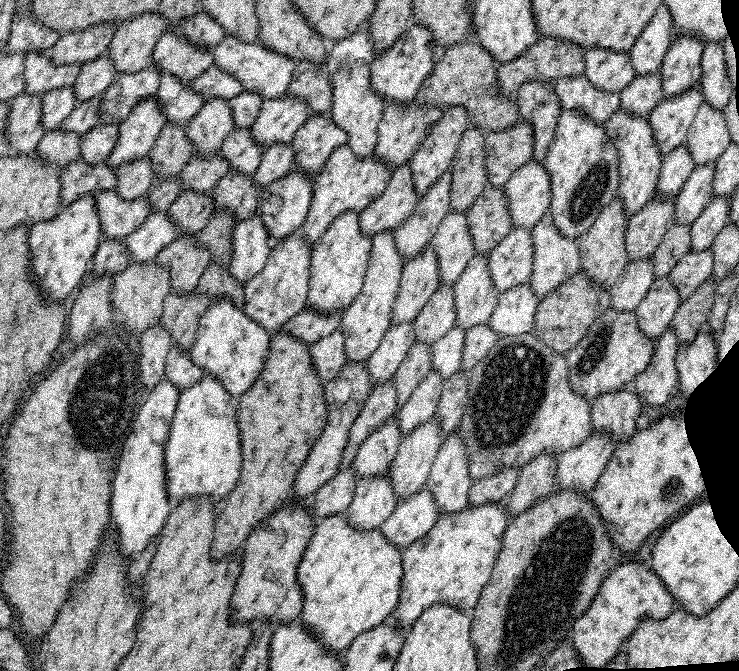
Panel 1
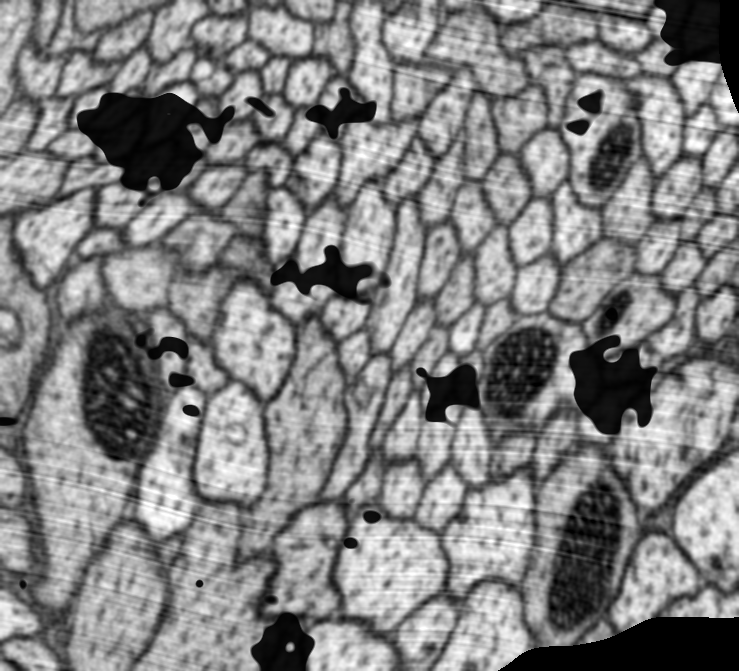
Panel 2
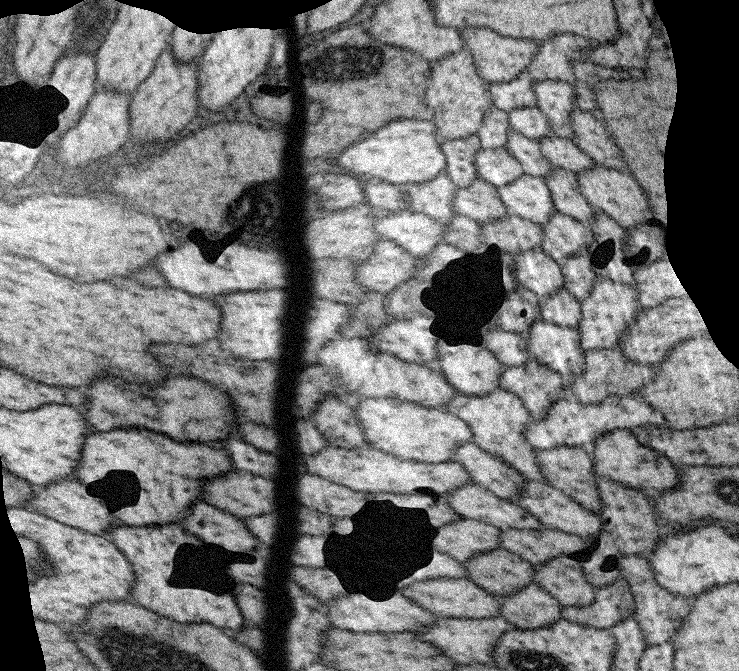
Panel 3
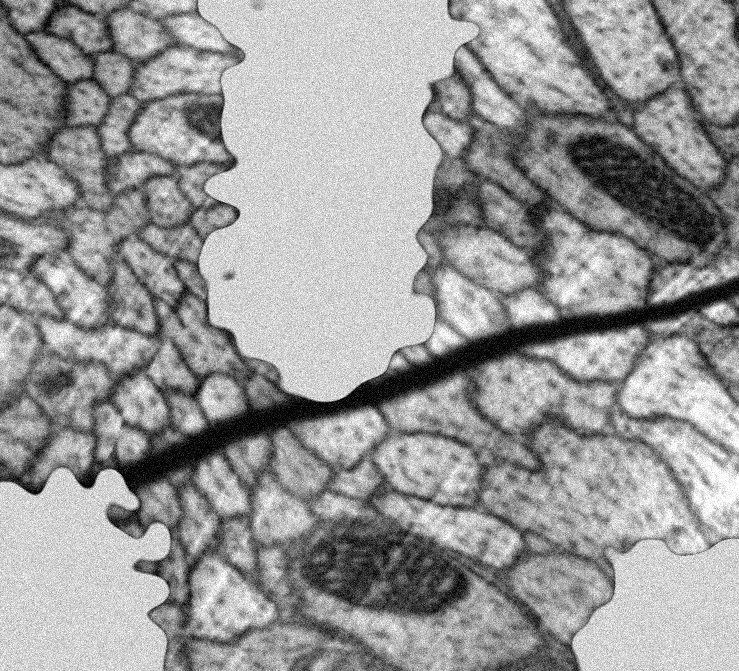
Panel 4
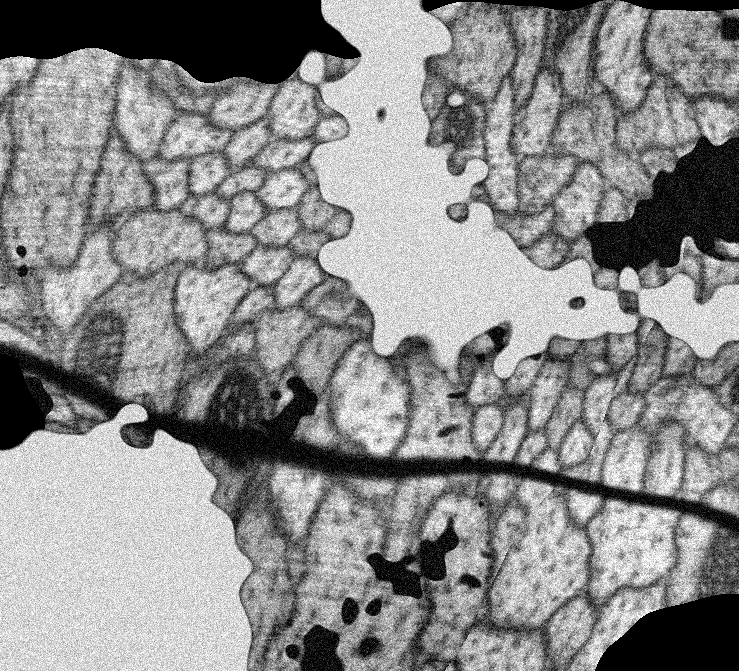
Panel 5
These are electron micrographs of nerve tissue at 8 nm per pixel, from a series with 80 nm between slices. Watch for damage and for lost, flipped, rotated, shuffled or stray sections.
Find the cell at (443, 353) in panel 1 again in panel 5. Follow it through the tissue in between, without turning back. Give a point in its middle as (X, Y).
(599, 399)

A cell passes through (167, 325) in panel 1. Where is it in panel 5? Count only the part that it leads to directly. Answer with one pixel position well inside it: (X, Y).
(315, 362)

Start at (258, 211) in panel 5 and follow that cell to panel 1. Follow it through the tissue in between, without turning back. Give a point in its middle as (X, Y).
(98, 143)

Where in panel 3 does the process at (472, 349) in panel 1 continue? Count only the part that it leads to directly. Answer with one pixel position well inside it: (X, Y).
(327, 583)

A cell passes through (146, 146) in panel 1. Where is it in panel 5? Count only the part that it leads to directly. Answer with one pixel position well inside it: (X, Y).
(285, 188)

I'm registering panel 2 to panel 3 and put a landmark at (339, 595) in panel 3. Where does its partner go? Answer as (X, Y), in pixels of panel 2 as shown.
(520, 298)

